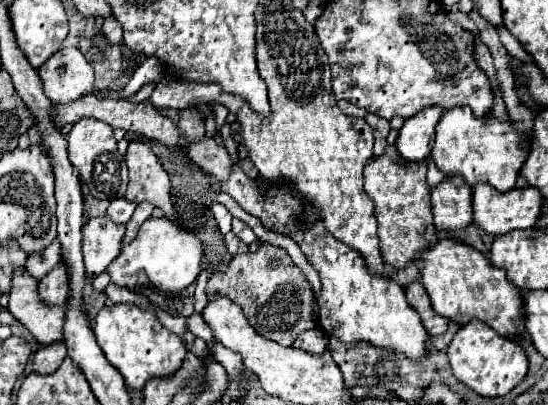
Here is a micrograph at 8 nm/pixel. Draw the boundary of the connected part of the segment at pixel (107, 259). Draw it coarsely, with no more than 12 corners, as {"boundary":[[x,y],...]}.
{"boundary":[[109,217],[83,225],[83,259],[89,277],[119,255],[125,225]]}

